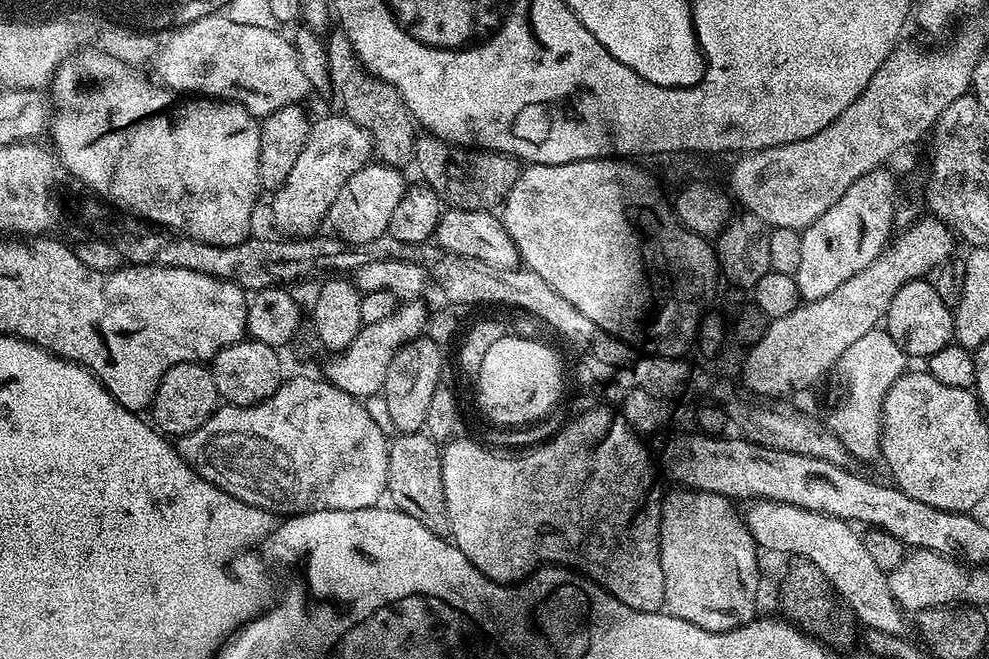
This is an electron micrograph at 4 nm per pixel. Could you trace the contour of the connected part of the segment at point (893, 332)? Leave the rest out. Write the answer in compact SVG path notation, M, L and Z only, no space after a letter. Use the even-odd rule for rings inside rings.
M927 279L912 280L906 286L902 286L902 290L894 294L894 302L890 302L888 307L886 331L908 358L927 358L938 354L938 350L953 343L955 330L953 309L948 308L946 302L942 302L942 298L938 298L935 283Z

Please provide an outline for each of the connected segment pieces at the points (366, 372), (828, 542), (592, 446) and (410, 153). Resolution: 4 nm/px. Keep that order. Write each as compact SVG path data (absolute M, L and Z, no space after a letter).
M420 300L401 303L396 312L390 314L390 318L377 324L364 325L349 348L327 357L329 360L322 372L323 379L333 384L338 390L357 398L381 395L386 382L386 370L390 370L390 362L394 354L398 354L403 344L416 339L425 331L430 312L422 305Z
M754 500L747 505L747 508L748 512L743 513L744 525L750 530L753 542L763 551L765 548L768 552L785 552L788 556L800 556L796 558L803 558L807 563L818 566L818 570L822 570L822 574L826 574L826 578L832 583L836 595L847 604L848 609L854 613L857 621L864 628L882 630L892 635L897 635L901 631L902 609L894 594L890 594L888 576L878 566L878 562L873 562L870 558L870 553L866 551L864 545L863 535L849 521L839 520L837 516L811 512L777 500Z
M592 408L589 412L584 412L580 417L577 418L573 424L566 423L549 439L547 442L541 443L539 446L533 447L531 450L525 451L528 452L525 456L503 456L505 454L503 451L497 450L495 447L487 446L488 448L483 448L476 440L462 440L463 438L455 438L448 441L443 445L440 457L442 458L442 486L444 487L444 493L446 494L446 510L448 511L448 517L450 518L450 536L454 541L456 547L462 550L462 554L466 554L466 558L470 558L472 565L476 567L478 571L482 574L486 574L486 578L490 578L495 584L509 585L517 583L529 576L536 571L537 568L541 566L563 566L566 568L571 568L589 578L595 577L596 572L596 552L600 556L612 556L608 560L608 565L604 568L604 573L601 576L598 576L599 583L602 587L610 593L614 598L618 598L626 606L630 606L634 610L639 612L659 612L664 608L664 587L662 586L662 562L660 561L660 526L657 521L660 518L660 509L658 507L657 501L652 501L652 464L654 468L654 460L648 457L648 452L644 449L644 444L641 437L638 435L638 432L635 428L627 423L623 418L617 418L615 420L612 417L612 412L608 408Z
M336 31L327 37L328 72L332 75L332 84L336 87L341 102L344 103L343 115L350 122L362 126L366 134L370 134L372 150L379 163L389 164L391 168L407 169L407 164L411 165L416 155L418 128L402 94L398 94L396 87L388 83L383 75L368 71L360 63L346 31Z

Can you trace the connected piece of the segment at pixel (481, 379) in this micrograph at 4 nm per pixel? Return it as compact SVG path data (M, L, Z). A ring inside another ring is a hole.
M506 334L494 343L482 361L474 383L477 406L484 411L485 418L493 420L496 426L528 426L542 421L553 411L552 407L562 400L555 360L539 342L524 344L523 334Z

